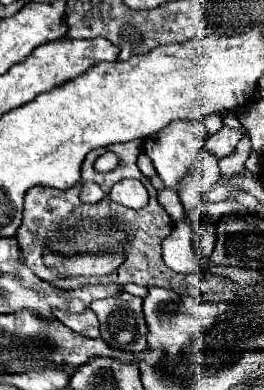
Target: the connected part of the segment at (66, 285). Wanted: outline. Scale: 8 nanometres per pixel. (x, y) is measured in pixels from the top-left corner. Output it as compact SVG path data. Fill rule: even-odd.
M137 139L106 147L104 152L111 151L119 158L116 168L106 172L106 174L100 174L100 172L94 170L94 162L96 162L98 154L102 154L102 150L94 150L84 158L82 178L76 186L72 186L68 190L56 190L56 188L48 188L48 186L32 186L26 192L26 196L24 196L24 218L22 218L22 226L16 234L16 238L22 246L22 254L26 258L26 266L38 278L49 282L56 288L62 288L62 290L76 290L76 288L82 288L86 284L108 284L108 282L128 284L128 282L134 282L134 284L140 284L140 286L158 286L158 288L174 290L178 294L186 294L186 296L192 296L196 300L212 302L212 304L214 302L242 302L244 296L248 294L248 290L238 286L236 282L224 278L224 276L210 274L210 272L186 276L186 274L172 272L172 270L168 270L168 266L164 266L160 244L172 230L172 218L160 206L160 202L156 198L158 192L154 190L150 180L146 176L142 176L142 172L138 170L136 165L138 155L143 152L141 148L143 142L143 139ZM124 178L138 178L146 186L146 190L150 194L148 206L144 206L142 210L130 210L130 208L124 208L124 206L120 206L120 204L116 204L108 198L110 188ZM90 180L100 184L100 188L104 192L104 198L100 200L100 204L84 204L78 198L80 184L90 182ZM110 216L118 216L120 224L114 224L110 220ZM44 240L48 243L47 248L50 252L62 254L62 256L72 256L85 251L84 248L76 248L76 246L92 246L92 250L96 250L96 246L104 246L106 250L118 250L122 246L122 248L126 248L126 262L118 268L118 272L114 272L110 276L104 276L104 278L48 279L45 278L45 265L42 261L42 253L40 253L40 246L44 246ZM70 244L74 244L74 246L70 248Z

